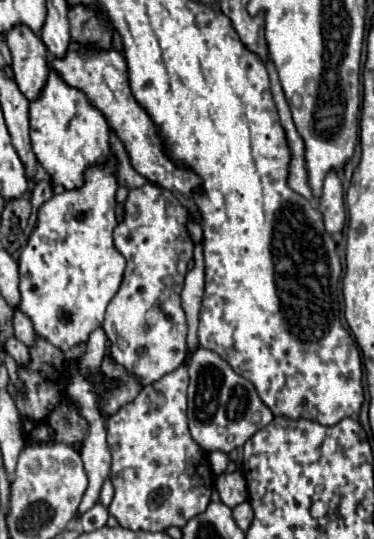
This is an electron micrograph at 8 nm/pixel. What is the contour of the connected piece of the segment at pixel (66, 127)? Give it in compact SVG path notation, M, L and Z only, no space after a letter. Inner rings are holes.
M55 70L49 72L41 96L29 102L29 114L33 152L55 184L63 188L77 188L85 168L109 156L109 126L105 116L81 90L65 84Z

